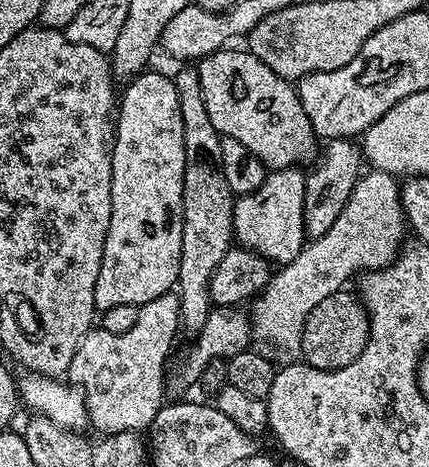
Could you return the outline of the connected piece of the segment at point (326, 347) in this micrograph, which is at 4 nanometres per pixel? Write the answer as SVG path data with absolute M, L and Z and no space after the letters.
M340 290L329 294L309 314L303 324L301 334L301 350L299 351L302 363L317 370L332 372L349 366L365 350L369 338L369 318L363 301L354 291Z

